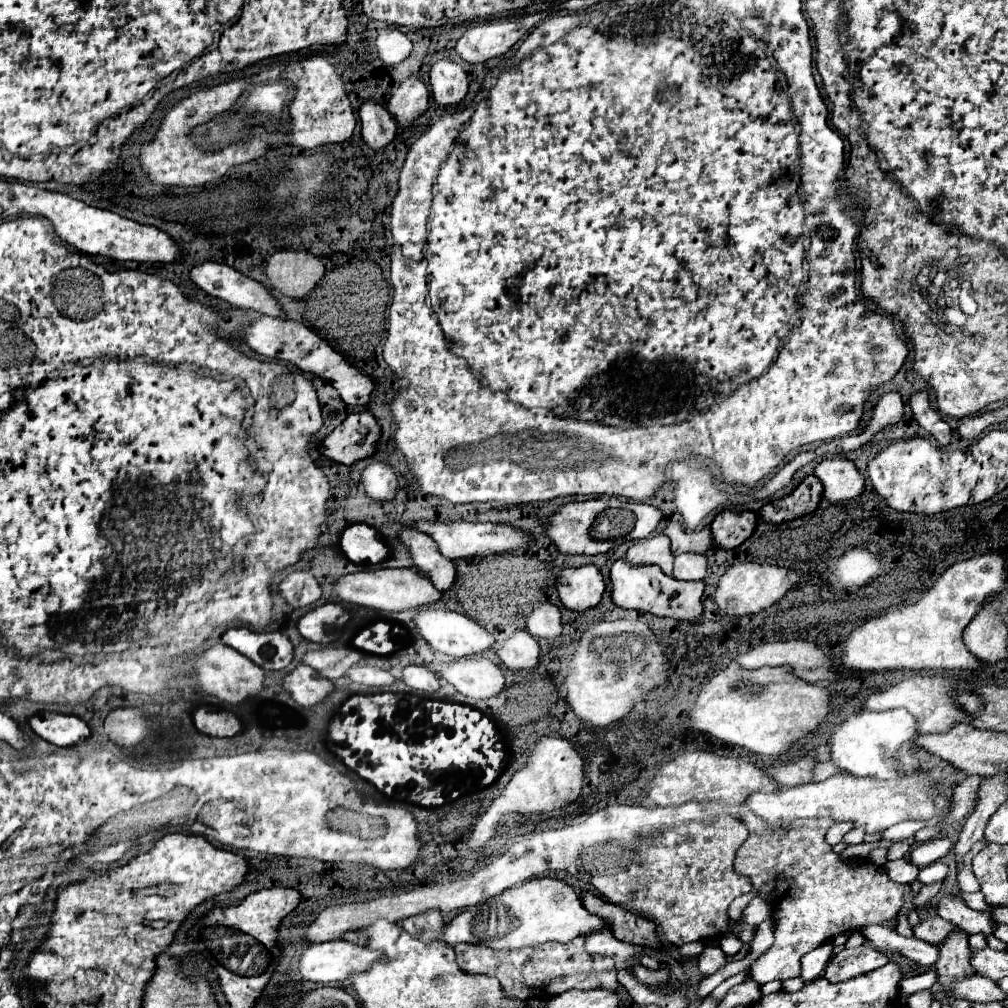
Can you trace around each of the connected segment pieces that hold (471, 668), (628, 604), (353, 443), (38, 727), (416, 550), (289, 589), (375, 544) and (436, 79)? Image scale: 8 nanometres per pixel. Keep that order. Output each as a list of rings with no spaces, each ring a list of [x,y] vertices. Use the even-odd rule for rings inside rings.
[[[467,658],[451,664],[431,664],[429,670],[451,682],[469,698],[493,698],[505,690],[503,670],[485,658]]]
[[[617,560],[611,566],[611,582],[613,582],[613,602],[621,608],[651,612],[661,618],[675,618],[681,622],[699,622],[703,618],[703,602],[701,596],[705,592],[705,582],[683,582],[673,576],[665,576],[659,566],[631,566],[625,560]]]
[[[369,410],[355,412],[345,418],[343,424],[339,424],[321,444],[321,450],[327,458],[351,466],[357,460],[369,458],[377,452],[377,442],[381,438],[381,426],[377,424],[375,416]],[[359,426],[369,426],[371,432],[367,436],[361,436],[357,432]]]
[[[43,712],[33,716],[29,724],[37,736],[61,748],[77,746],[91,736],[91,728],[81,718],[67,716],[67,714]]]
[[[411,528],[401,534],[401,542],[411,550],[411,556],[415,560],[417,568],[421,572],[427,572],[433,578],[435,588],[441,588],[443,592],[453,588],[453,584],[457,580],[455,564],[453,564],[453,560],[439,554],[439,548],[431,536]]]
[[[291,572],[281,582],[281,594],[293,608],[305,608],[321,598],[321,584],[311,572]]]
[[[353,524],[341,534],[341,548],[353,564],[379,564],[391,556],[391,548],[383,542],[379,530],[369,524]]]
[[[449,60],[435,62],[431,68],[431,92],[441,108],[459,104],[467,94],[467,74],[459,64]]]

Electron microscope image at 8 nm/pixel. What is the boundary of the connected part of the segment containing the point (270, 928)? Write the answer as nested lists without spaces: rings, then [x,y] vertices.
[[[271,888],[271,890],[261,890],[261,892],[253,892],[249,894],[239,906],[229,906],[221,910],[213,910],[207,916],[215,916],[215,920],[219,920],[221,924],[227,924],[227,928],[239,930],[243,934],[253,936],[255,940],[259,940],[265,948],[279,948],[279,926],[283,922],[285,916],[289,916],[297,904],[301,902],[301,894],[293,888]]]

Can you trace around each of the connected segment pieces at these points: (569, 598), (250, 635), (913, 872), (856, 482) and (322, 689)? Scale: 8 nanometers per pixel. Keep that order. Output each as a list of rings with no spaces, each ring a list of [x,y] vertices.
[[[595,566],[567,568],[559,572],[557,590],[561,602],[575,612],[595,608],[605,592],[605,580]]]
[[[231,628],[221,642],[251,658],[265,670],[283,670],[293,660],[293,644],[283,632],[251,632],[247,628]]]
[[[905,858],[895,860],[895,862],[887,862],[885,868],[887,868],[887,872],[891,874],[891,878],[893,878],[895,882],[905,882],[905,884],[917,882],[917,876],[919,876],[919,870],[921,870],[919,866],[911,864],[911,862],[905,860]]]
[[[847,458],[823,460],[815,468],[815,476],[823,482],[823,498],[829,502],[845,502],[857,498],[865,490],[865,480]]]
[[[299,664],[289,676],[285,676],[283,686],[303,708],[313,708],[321,704],[335,690],[331,680],[323,678],[307,664]]]

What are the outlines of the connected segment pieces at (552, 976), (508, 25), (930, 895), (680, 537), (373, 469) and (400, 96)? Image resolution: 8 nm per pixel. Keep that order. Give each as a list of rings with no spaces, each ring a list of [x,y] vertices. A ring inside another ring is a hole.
[[[585,936],[567,944],[543,944],[535,948],[517,950],[493,950],[483,944],[457,944],[457,964],[471,974],[497,976],[503,990],[509,996],[527,1000],[543,996],[557,996],[565,990],[591,990],[591,988],[617,988],[617,968],[613,958],[593,956],[585,950]]]
[[[533,16],[515,22],[491,22],[473,26],[463,32],[455,46],[455,52],[467,64],[483,64],[491,58],[507,54],[533,26]]]
[[[941,882],[923,885],[922,895],[919,897],[920,899],[914,899],[913,906],[915,907],[912,907],[910,910],[917,910],[918,908],[927,906],[929,900],[933,900],[933,898],[939,894],[939,890],[941,890]]]
[[[671,522],[671,524],[667,524],[665,534],[671,538],[673,554],[683,554],[683,552],[705,554],[713,546],[713,534],[711,534],[709,526],[705,526],[703,530],[687,532],[677,522]]]
[[[371,462],[361,474],[361,482],[367,496],[377,502],[391,502],[397,494],[397,476],[387,464]]]
[[[415,76],[407,78],[393,90],[387,110],[401,128],[409,128],[421,114],[429,110],[429,90]]]

